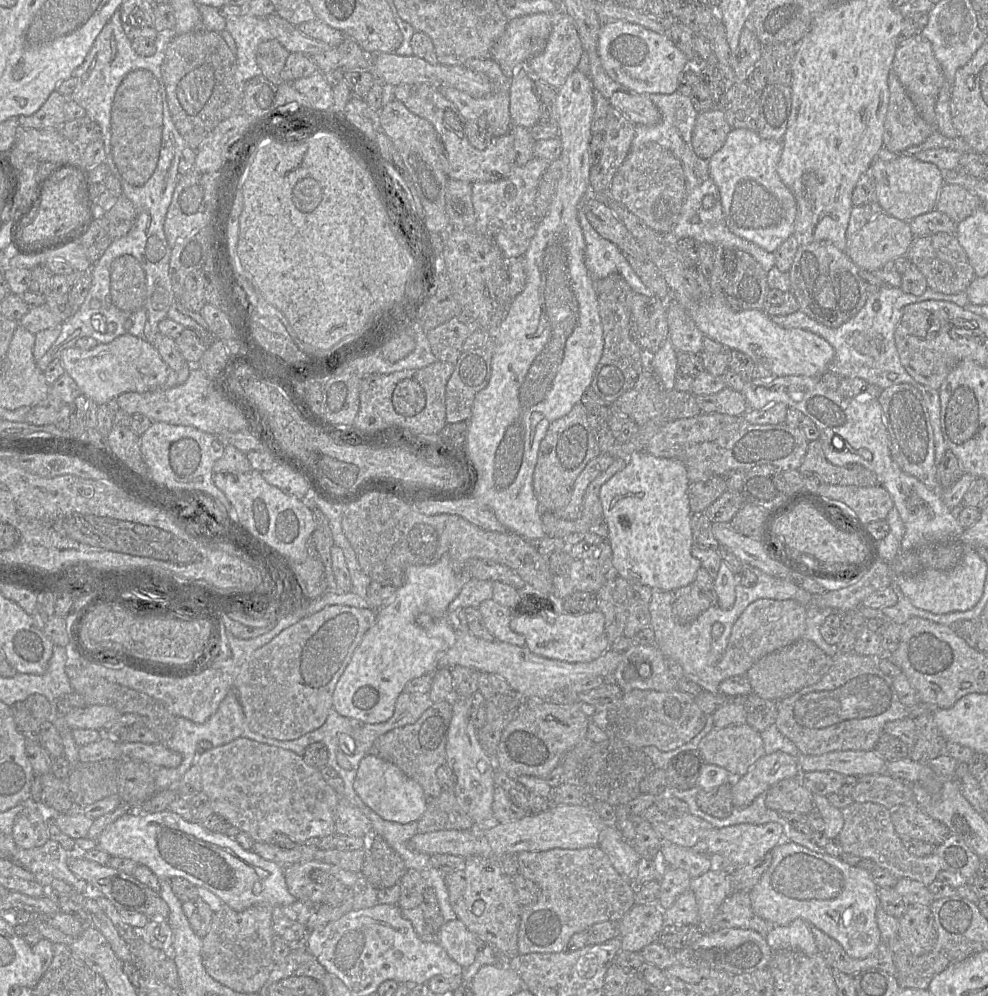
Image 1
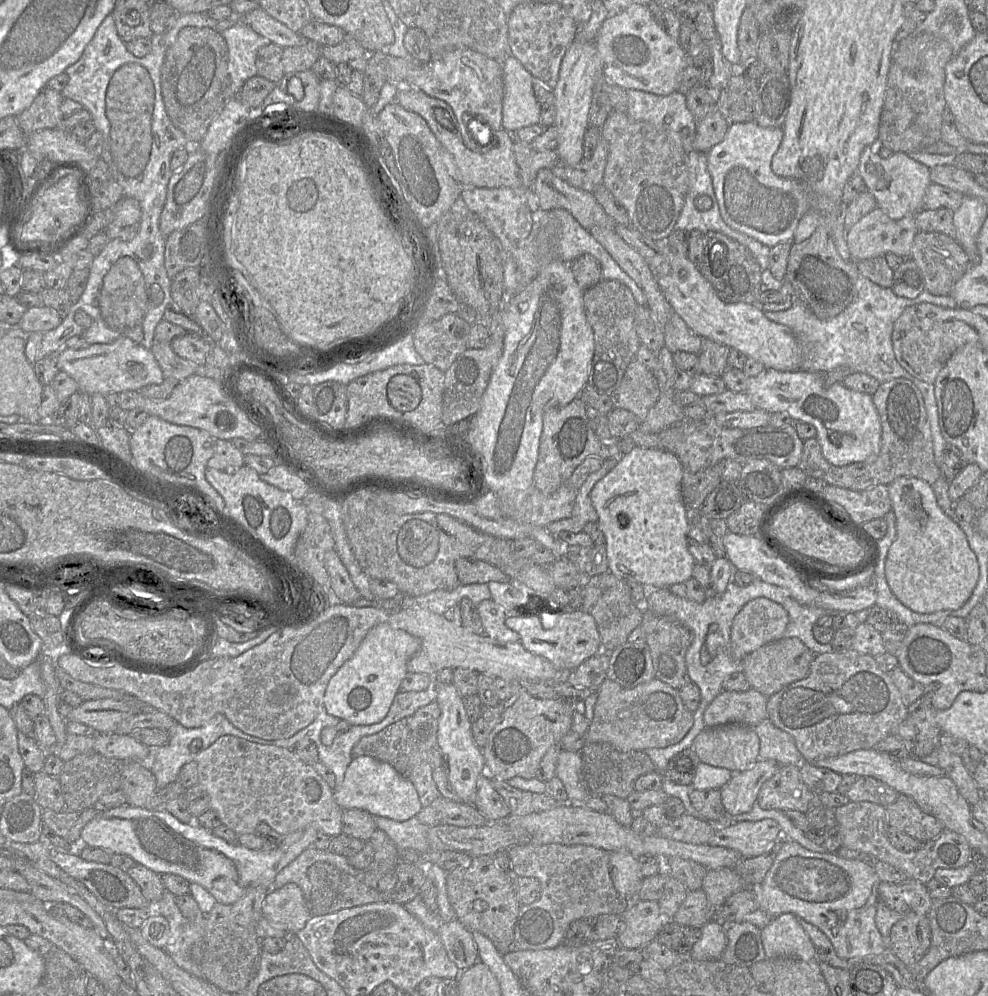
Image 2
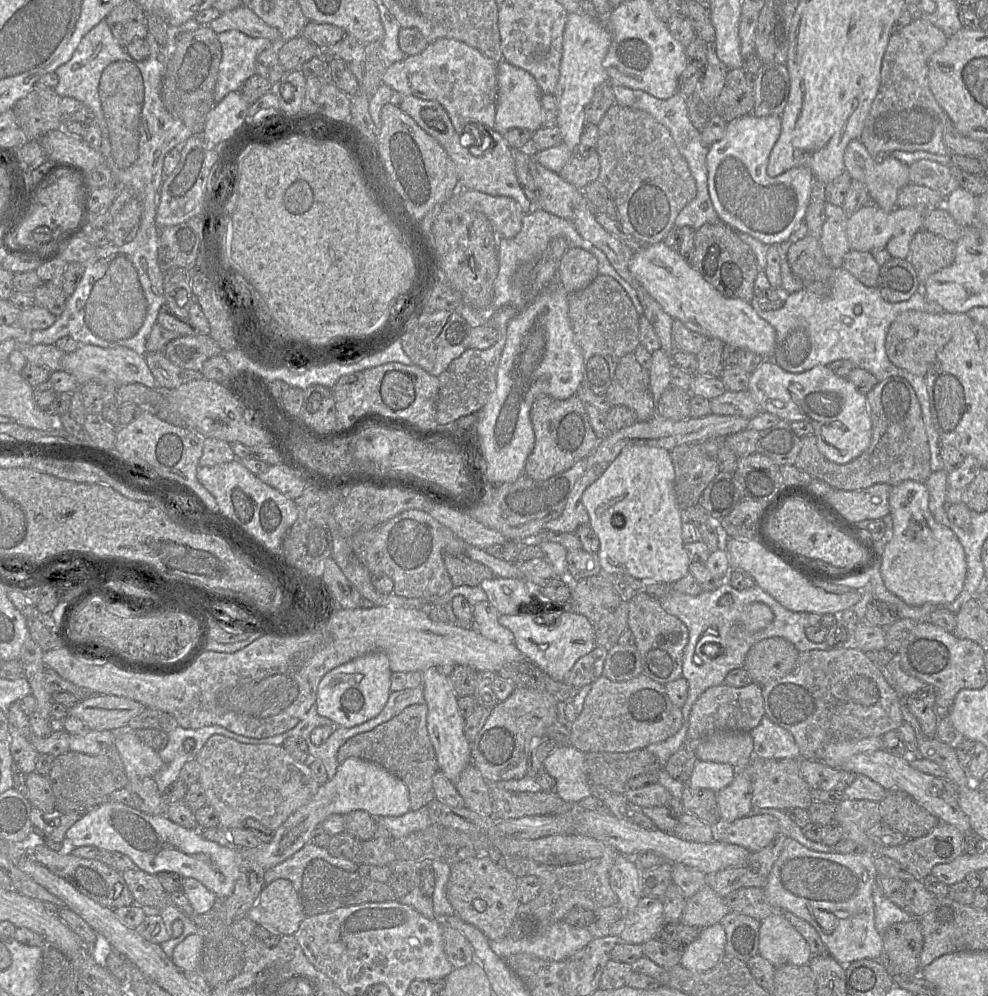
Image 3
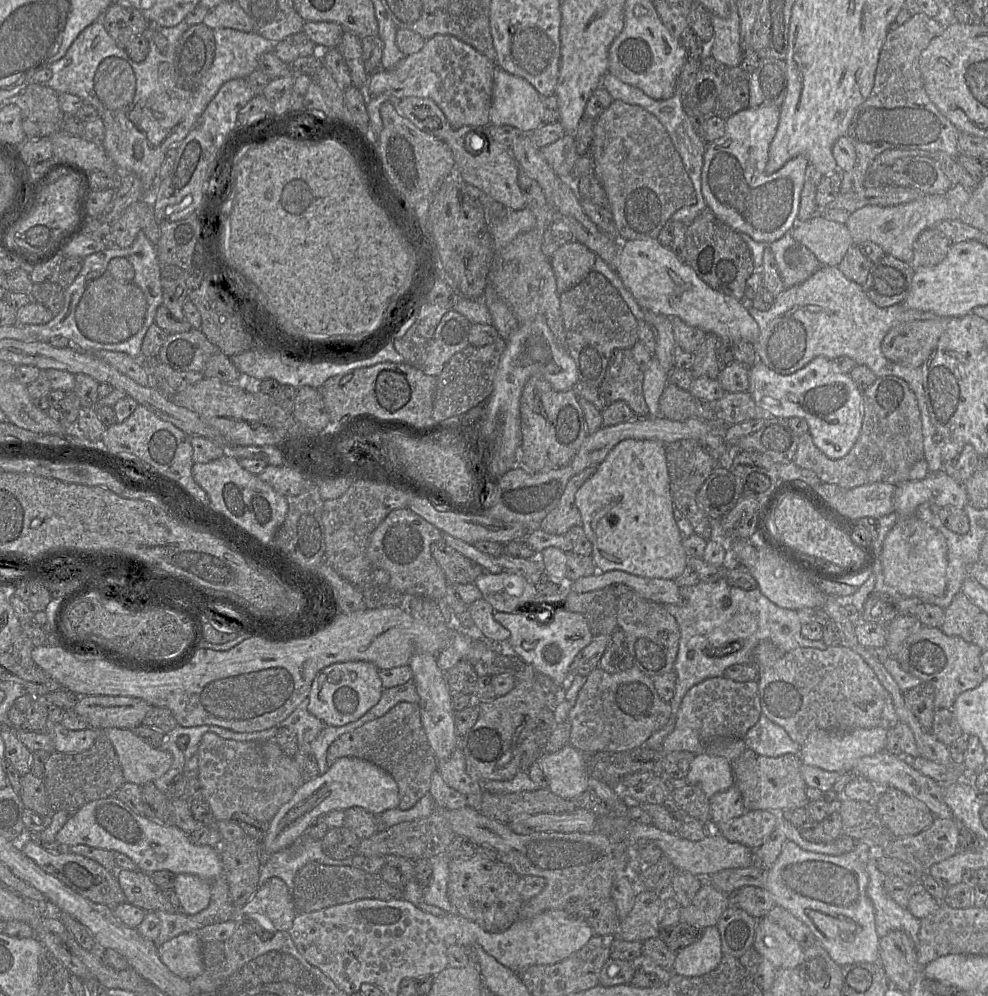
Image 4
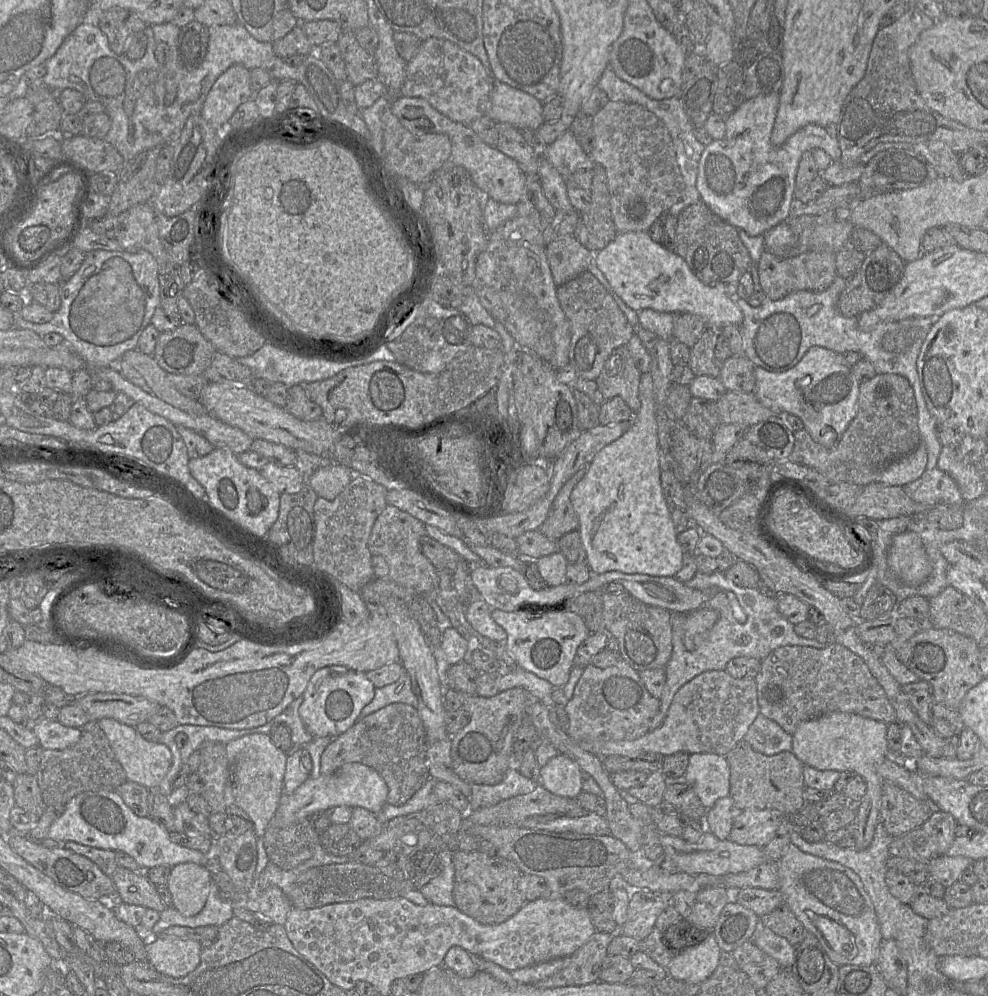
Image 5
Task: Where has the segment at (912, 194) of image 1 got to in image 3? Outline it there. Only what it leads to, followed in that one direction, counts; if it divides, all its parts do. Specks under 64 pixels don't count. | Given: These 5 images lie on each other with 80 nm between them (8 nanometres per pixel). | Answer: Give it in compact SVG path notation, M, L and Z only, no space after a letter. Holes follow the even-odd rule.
M858 139L851 140L847 145L844 164L846 172L866 186L875 205L885 211L899 207L899 190L910 184L909 165L891 155L886 155L882 162L875 161Z

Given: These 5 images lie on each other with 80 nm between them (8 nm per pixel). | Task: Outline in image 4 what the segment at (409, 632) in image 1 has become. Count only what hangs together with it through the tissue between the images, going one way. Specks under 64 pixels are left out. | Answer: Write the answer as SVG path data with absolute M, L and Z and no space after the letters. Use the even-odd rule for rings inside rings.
M365 661L335 663L323 668L314 678L307 697L307 709L326 726L344 726L375 706L383 689L379 669L374 664Z

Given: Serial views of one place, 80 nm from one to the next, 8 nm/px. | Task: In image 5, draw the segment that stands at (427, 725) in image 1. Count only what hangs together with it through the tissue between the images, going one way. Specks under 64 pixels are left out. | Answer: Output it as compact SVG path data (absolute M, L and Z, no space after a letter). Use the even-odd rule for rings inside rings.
M405 703L389 704L378 711L356 721L343 734L333 738L320 759L321 775L332 775L346 763L358 762L379 773L388 787L387 803L400 806L406 803L430 779L426 766L428 742L424 725L417 708Z

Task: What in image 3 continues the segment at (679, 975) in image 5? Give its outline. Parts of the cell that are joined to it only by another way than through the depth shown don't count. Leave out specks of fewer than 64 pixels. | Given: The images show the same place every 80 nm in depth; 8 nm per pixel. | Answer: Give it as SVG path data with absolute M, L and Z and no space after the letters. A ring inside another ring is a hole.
M720 923L701 929L700 936L681 954L680 964L693 971L713 968L725 955L726 936Z

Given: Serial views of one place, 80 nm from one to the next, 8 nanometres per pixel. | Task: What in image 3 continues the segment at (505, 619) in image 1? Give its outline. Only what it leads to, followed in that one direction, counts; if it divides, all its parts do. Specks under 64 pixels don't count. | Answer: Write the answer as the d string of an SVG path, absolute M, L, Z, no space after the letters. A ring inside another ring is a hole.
M481 601L473 605L473 620L477 624L477 631L484 637L502 644L514 641L513 633L498 621L498 610L489 602Z

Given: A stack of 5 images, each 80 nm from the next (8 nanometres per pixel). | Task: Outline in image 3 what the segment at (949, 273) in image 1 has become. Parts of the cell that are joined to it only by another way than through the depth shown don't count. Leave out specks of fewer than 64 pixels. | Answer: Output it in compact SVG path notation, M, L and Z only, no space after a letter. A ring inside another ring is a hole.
M923 228L910 242L909 261L915 268L921 286L928 277L948 266L955 259L955 243Z

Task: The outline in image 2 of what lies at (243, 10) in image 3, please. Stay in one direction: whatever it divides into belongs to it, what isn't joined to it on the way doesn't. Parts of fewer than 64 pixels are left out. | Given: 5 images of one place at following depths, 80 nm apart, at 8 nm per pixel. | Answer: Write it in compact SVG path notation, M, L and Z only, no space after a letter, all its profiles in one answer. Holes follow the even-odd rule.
M261 8L252 10L243 16L232 16L228 19L218 21L215 30L221 33L238 21L244 22L259 35L282 48L303 45L310 41L303 37L301 33L292 31L285 24L271 17Z

